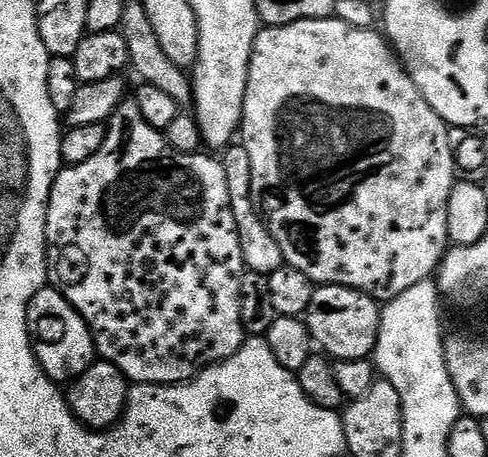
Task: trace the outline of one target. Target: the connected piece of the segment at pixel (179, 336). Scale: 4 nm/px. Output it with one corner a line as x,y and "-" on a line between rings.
125,99
122,103
118,103
118,107
108,116
106,122
106,139
102,143
102,147
98,150
98,155
93,155
91,159
86,159
86,163
81,165
70,165
61,168
56,182
52,188
52,194
48,200
48,214
46,215
46,239
48,240
48,279
51,288
57,289
61,295
66,298
71,305
80,312
82,319
87,323
88,328
92,330
92,342
96,345
97,354
103,360
109,361
114,367
118,367
118,371
122,371
122,375
127,377
129,382
138,385
177,385
179,381
191,381
201,369
208,368
209,365
217,365
220,361
230,359
230,355
237,353
243,347
246,334
242,327
242,311
238,307
238,299
242,291
242,279
246,272
244,264
244,256
242,255
242,247
240,246
240,236
238,235
238,227
234,223
234,211
230,207
230,187
226,187
226,171
223,164
219,160
216,161
204,151
194,153
180,153
174,147
168,145
165,134
159,129
150,127
150,123
146,123
146,119
142,119
142,111
138,111
138,103
134,99

